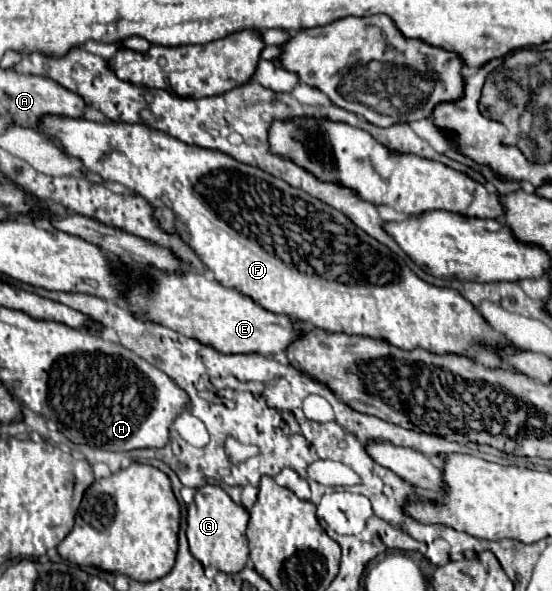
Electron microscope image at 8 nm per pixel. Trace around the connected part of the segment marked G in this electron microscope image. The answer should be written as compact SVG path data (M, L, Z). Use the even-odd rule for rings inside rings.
M206 484L196 490L194 502L187 509L186 520L186 538L190 544L190 554L198 562L226 574L236 574L244 568L248 560L248 540L244 534L248 524L248 512L242 504L232 502L232 498L220 486Z

